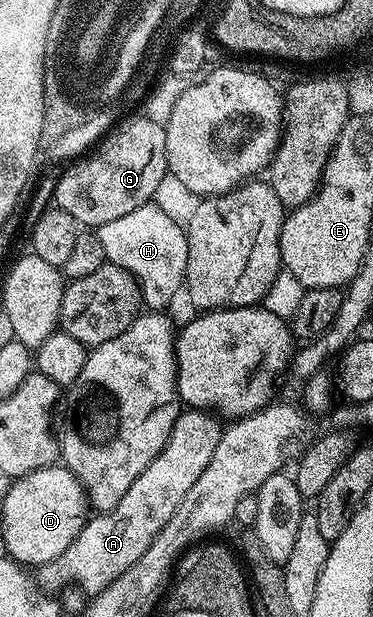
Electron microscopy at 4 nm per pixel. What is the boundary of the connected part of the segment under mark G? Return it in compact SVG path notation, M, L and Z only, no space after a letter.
M132 114L127 118L119 121L116 127L96 145L91 154L85 155L83 158L77 159L75 162L67 165L68 169L60 176L60 181L56 184L56 200L55 207L66 210L66 214L70 214L70 218L74 218L76 223L88 230L99 230L106 222L114 222L114 218L122 218L122 214L130 214L130 210L138 210L138 206L149 203L153 199L152 196L160 188L160 183L163 182L164 176L169 175L168 159L166 158L166 130L164 124L154 122L150 117L143 114Z

